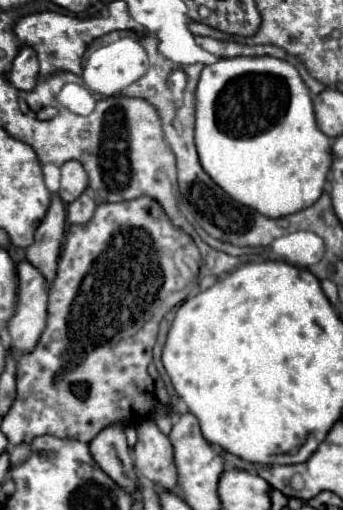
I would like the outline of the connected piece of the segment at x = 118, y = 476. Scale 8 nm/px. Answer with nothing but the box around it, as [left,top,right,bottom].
[91,425,139,493]

